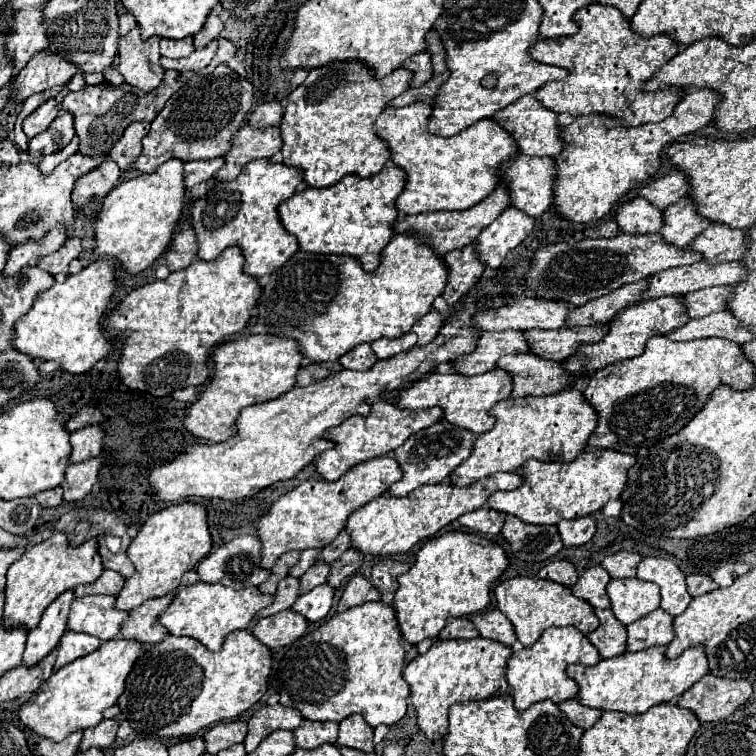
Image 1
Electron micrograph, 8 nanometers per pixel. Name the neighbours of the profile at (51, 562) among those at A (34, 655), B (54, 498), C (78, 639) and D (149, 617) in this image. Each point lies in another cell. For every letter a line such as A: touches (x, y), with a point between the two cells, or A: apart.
A: touches (47, 607)
B: apart
C: apart
D: apart

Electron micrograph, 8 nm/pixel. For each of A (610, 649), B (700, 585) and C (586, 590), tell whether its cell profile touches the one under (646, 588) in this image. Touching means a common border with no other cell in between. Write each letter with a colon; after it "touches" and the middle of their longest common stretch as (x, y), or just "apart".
A: touches (616, 617)
B: apart
C: touches (607, 594)

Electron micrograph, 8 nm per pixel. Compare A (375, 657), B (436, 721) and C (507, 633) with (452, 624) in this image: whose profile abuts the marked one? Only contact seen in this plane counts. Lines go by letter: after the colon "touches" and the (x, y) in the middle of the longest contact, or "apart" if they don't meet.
A: apart
B: touches (458, 638)
C: touches (475, 626)

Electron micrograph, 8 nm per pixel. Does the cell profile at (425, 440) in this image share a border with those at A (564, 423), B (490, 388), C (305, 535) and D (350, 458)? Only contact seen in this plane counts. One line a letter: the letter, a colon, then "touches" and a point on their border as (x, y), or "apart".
A: touches (465, 458)
B: touches (459, 427)
C: touches (398, 468)
D: touches (414, 433)

